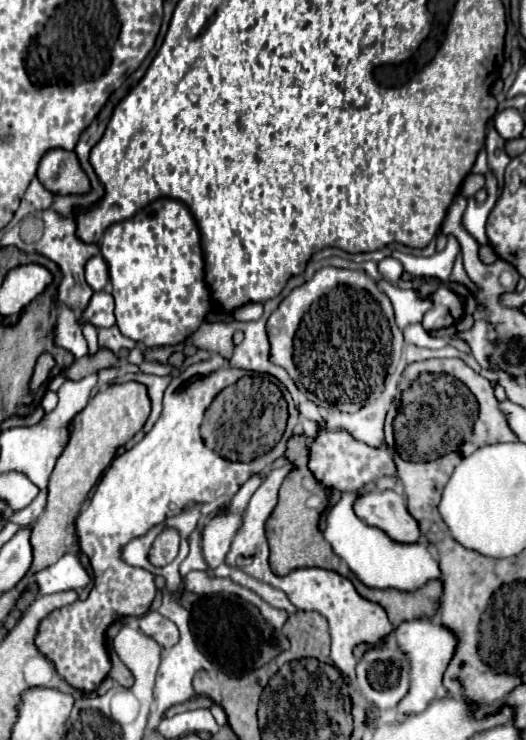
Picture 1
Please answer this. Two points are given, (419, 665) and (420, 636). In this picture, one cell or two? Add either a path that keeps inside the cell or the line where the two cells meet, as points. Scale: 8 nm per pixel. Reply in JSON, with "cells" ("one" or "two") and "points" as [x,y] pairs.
{"cells":"one","points":[[423,651]]}

